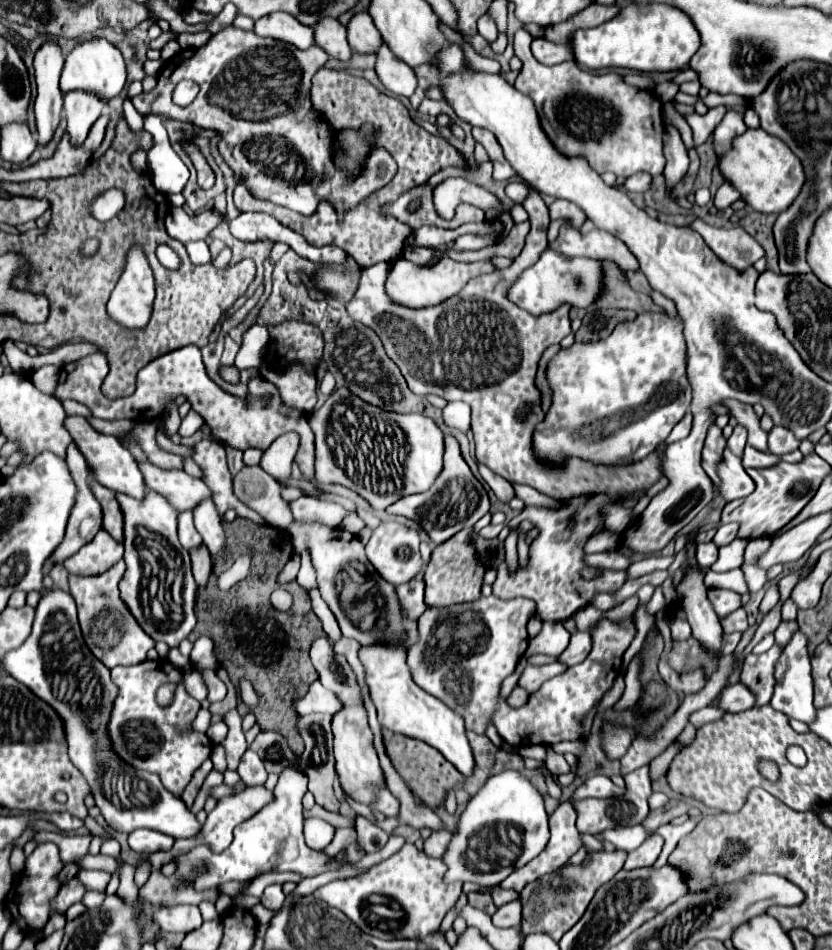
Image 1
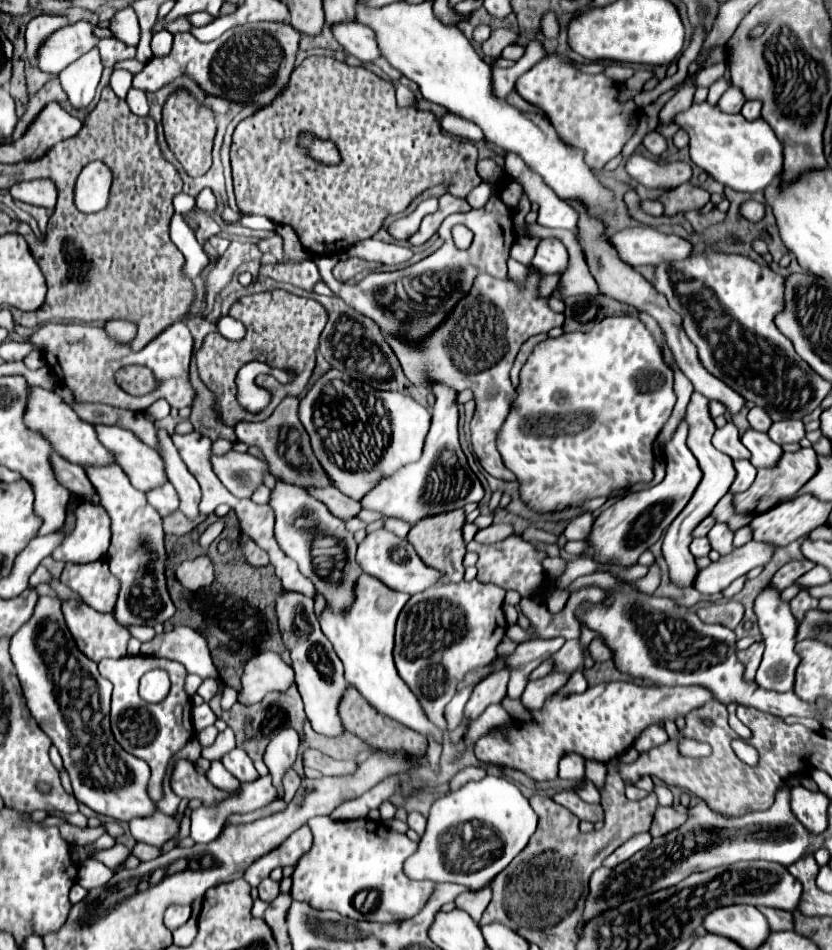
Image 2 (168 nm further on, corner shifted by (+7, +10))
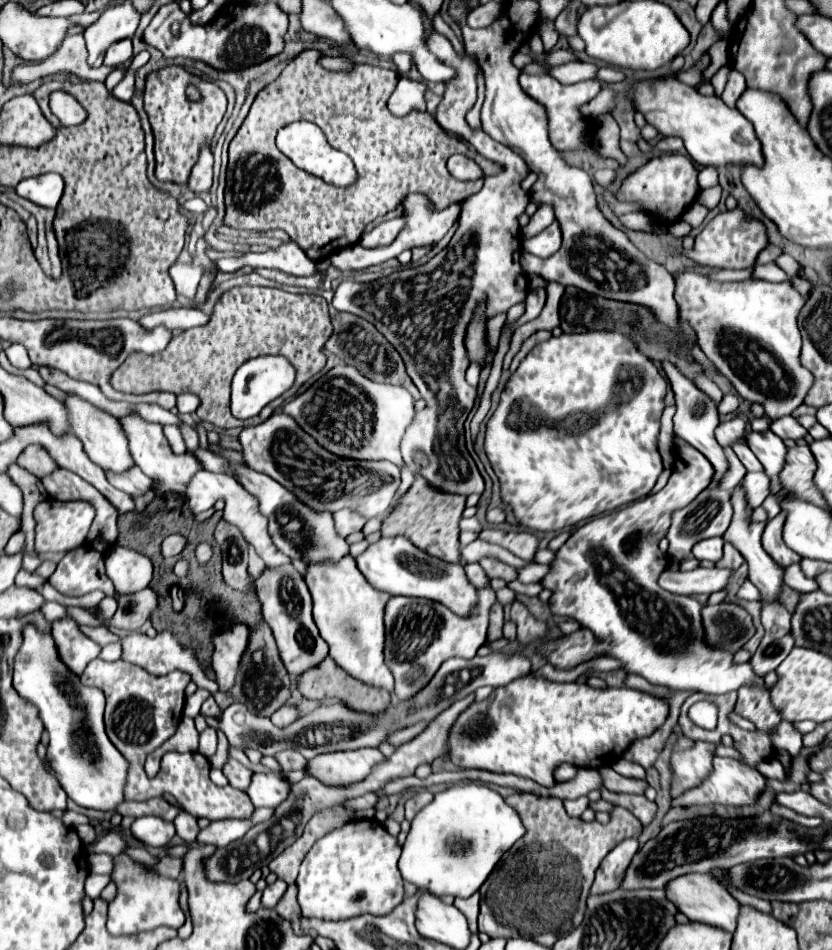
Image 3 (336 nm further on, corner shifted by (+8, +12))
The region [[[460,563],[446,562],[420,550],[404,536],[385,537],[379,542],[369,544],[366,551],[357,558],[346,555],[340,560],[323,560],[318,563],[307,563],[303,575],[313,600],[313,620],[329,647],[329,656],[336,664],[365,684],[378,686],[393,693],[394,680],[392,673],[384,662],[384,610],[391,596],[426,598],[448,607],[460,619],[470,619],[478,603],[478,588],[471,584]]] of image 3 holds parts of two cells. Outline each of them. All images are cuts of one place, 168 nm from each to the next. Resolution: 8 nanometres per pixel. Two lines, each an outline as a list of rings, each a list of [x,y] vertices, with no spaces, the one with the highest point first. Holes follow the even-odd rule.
[[[404,536],[385,537],[369,544],[360,554],[356,565],[371,586],[391,596],[426,598],[448,607],[460,619],[470,619],[478,603],[478,588],[466,577],[460,563],[446,562],[420,550]]]
[[[351,555],[337,561],[307,563],[303,576],[313,600],[313,620],[320,637],[328,644],[329,656],[350,676],[392,694],[394,680],[383,654],[384,610],[391,595],[371,586]]]

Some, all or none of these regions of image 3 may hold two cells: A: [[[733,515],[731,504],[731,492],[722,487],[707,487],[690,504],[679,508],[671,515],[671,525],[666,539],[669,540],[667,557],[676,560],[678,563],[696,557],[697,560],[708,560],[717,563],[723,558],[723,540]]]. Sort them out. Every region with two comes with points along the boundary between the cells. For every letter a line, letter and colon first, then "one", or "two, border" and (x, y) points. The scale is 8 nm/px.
A: two, border (722, 537), (707, 537), (699, 541), (692, 547), (692, 555)

